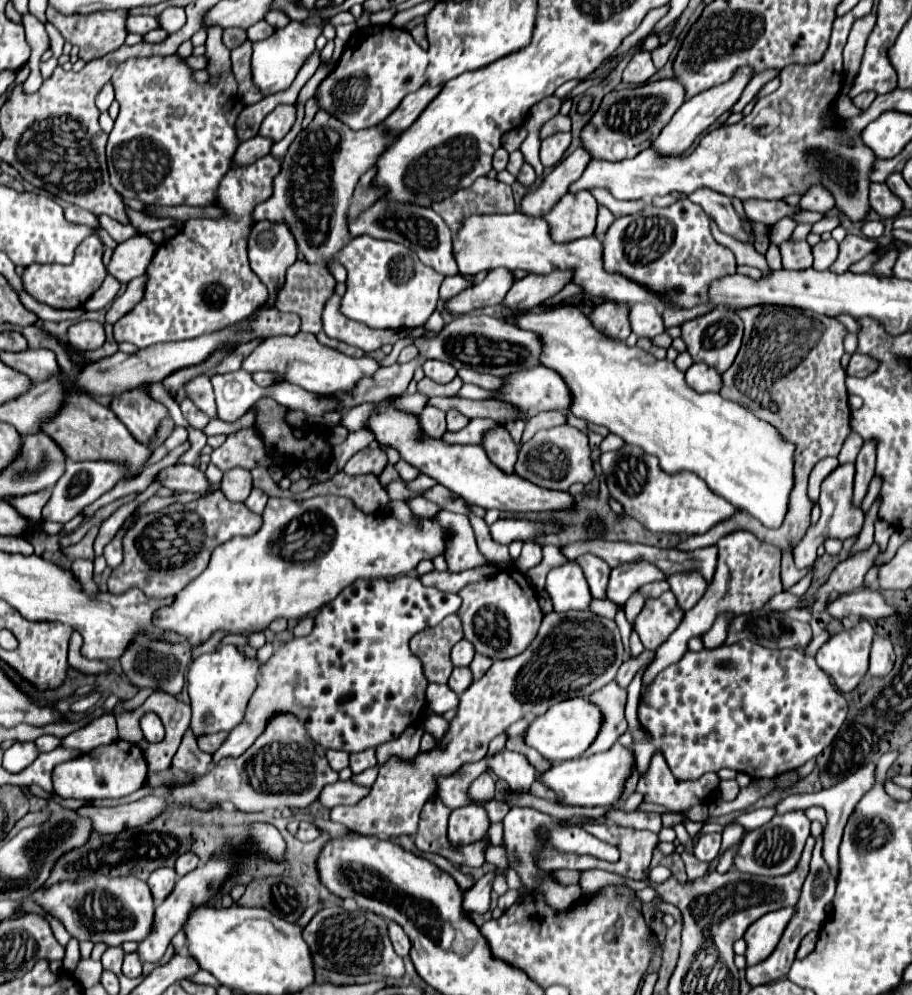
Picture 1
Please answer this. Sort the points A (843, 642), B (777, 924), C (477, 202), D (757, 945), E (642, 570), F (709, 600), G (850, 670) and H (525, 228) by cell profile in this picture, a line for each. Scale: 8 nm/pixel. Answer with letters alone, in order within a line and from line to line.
A G
B D
C
E
F
H

